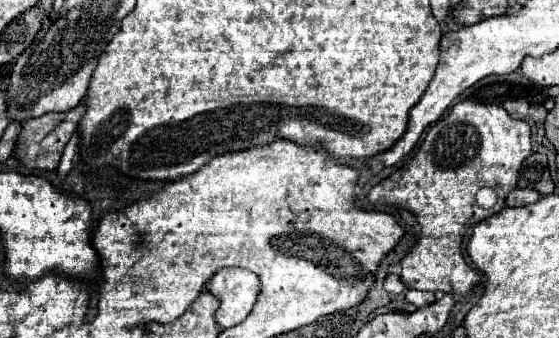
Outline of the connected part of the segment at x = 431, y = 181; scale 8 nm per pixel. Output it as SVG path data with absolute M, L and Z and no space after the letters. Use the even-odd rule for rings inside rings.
M461 100L449 110L445 118L441 118L429 128L417 154L409 158L407 164L403 164L391 176L381 180L377 186L373 186L373 190L367 196L369 204L403 206L415 212L415 216L419 216L421 226L425 228L419 244L413 248L413 252L409 252L401 260L401 280L407 288L429 290L429 292L441 290L441 292L453 294L457 302L463 302L465 298L473 294L473 288L485 280L485 274L481 274L471 264L467 264L465 254L463 254L463 238L471 226L493 216L505 206L505 198L511 190L517 188L517 176L519 176L521 164L529 154L531 154L531 128L525 120L511 118L505 112L505 108L499 104L481 104L473 100ZM481 188L493 188L497 194L497 202L489 210L481 208L475 200Z

